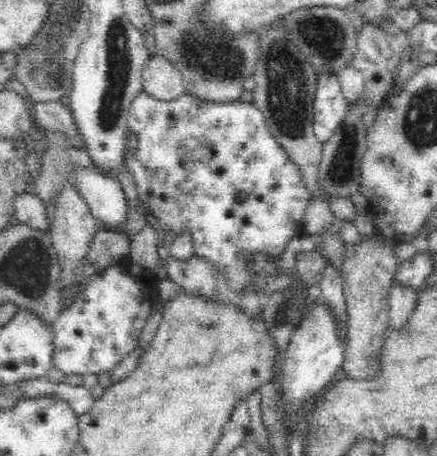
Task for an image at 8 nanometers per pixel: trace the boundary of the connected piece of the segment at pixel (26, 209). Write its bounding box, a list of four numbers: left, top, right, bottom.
[16,194,48,234]

